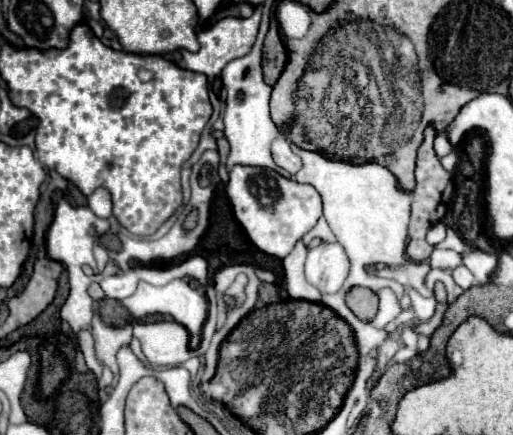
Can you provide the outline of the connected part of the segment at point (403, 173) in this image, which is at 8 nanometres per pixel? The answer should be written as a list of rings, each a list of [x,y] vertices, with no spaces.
[[[416,129],[414,137],[412,137],[406,145],[402,145],[396,153],[386,155],[386,157],[380,159],[380,163],[396,175],[398,183],[400,183],[402,189],[406,189],[406,191],[410,191],[410,189],[414,187],[416,151],[418,151],[418,147],[420,147],[420,143],[422,143],[422,131],[424,131],[424,129]]]

